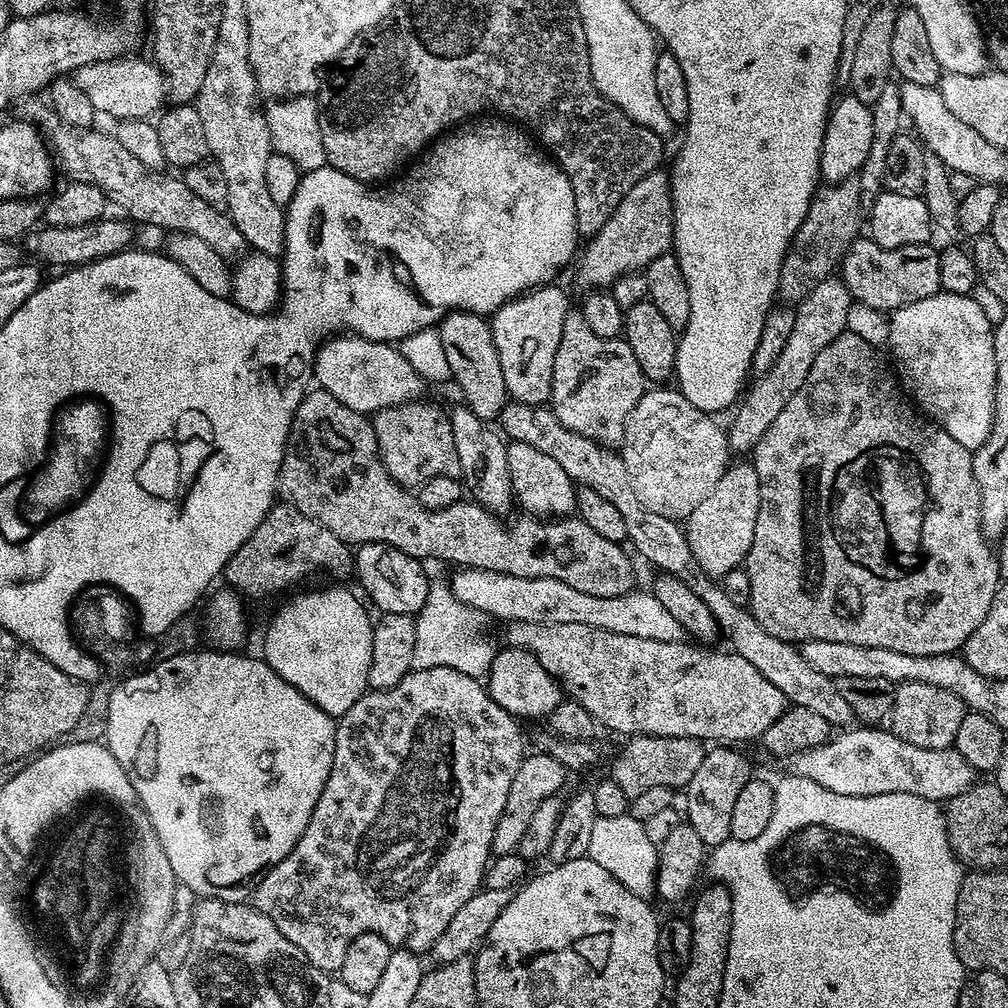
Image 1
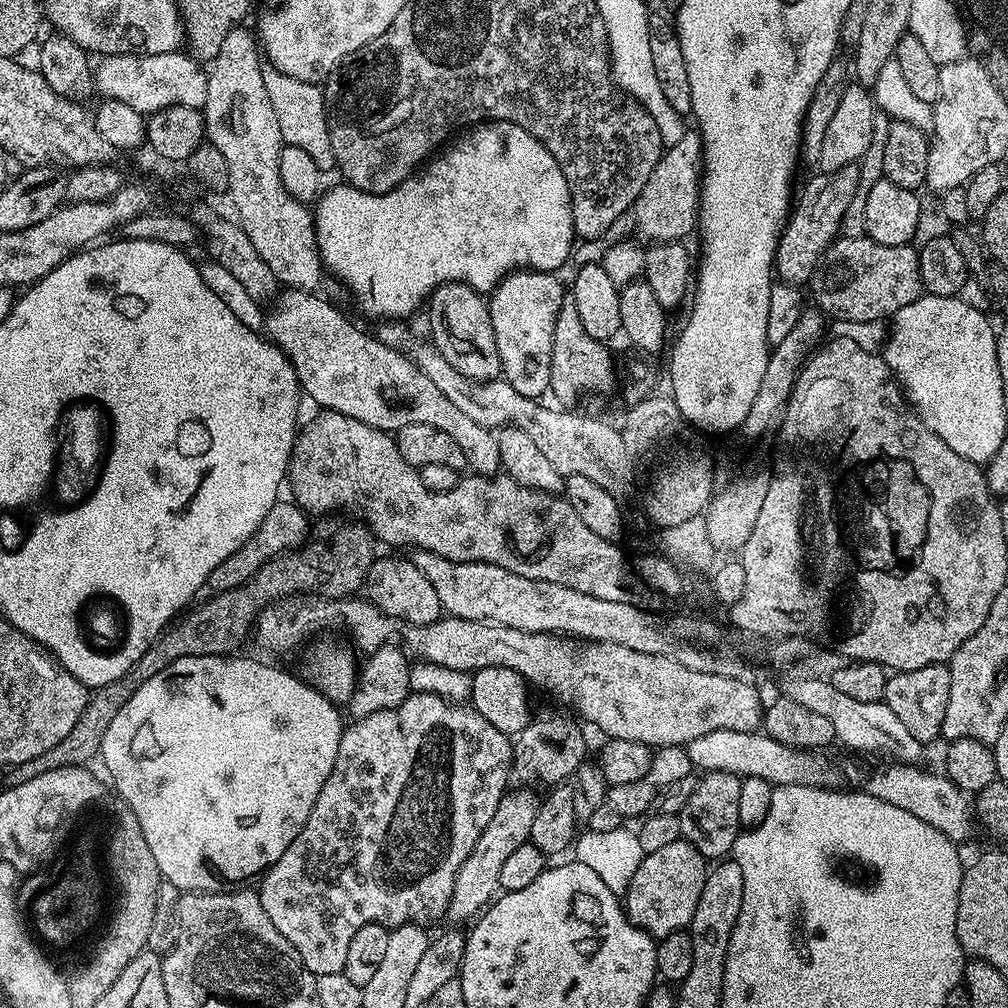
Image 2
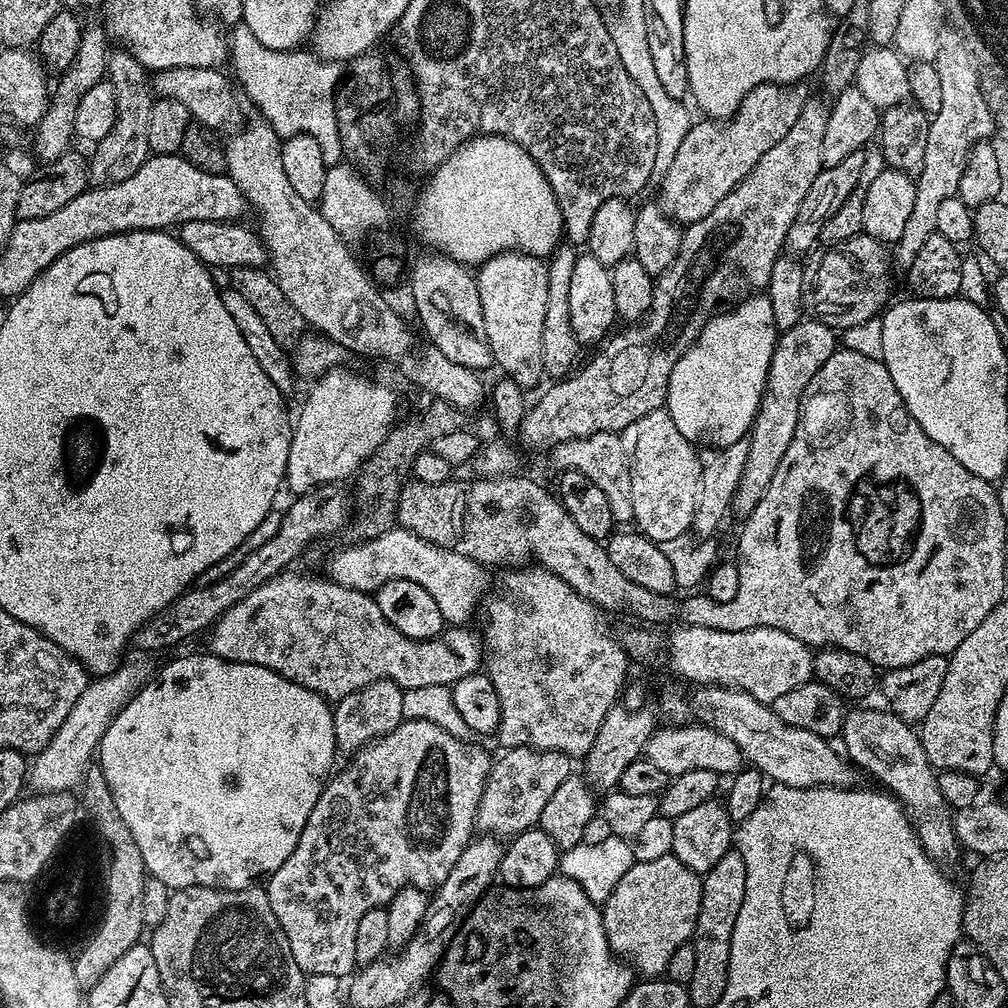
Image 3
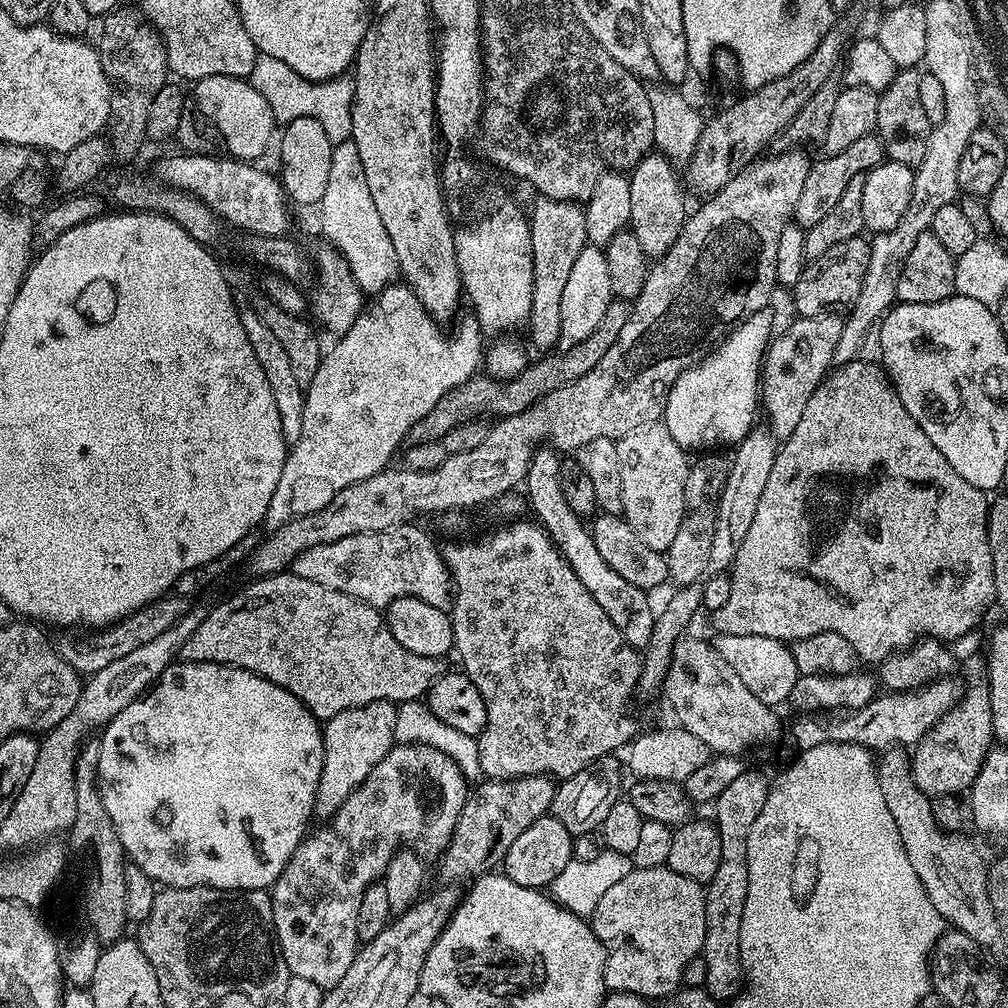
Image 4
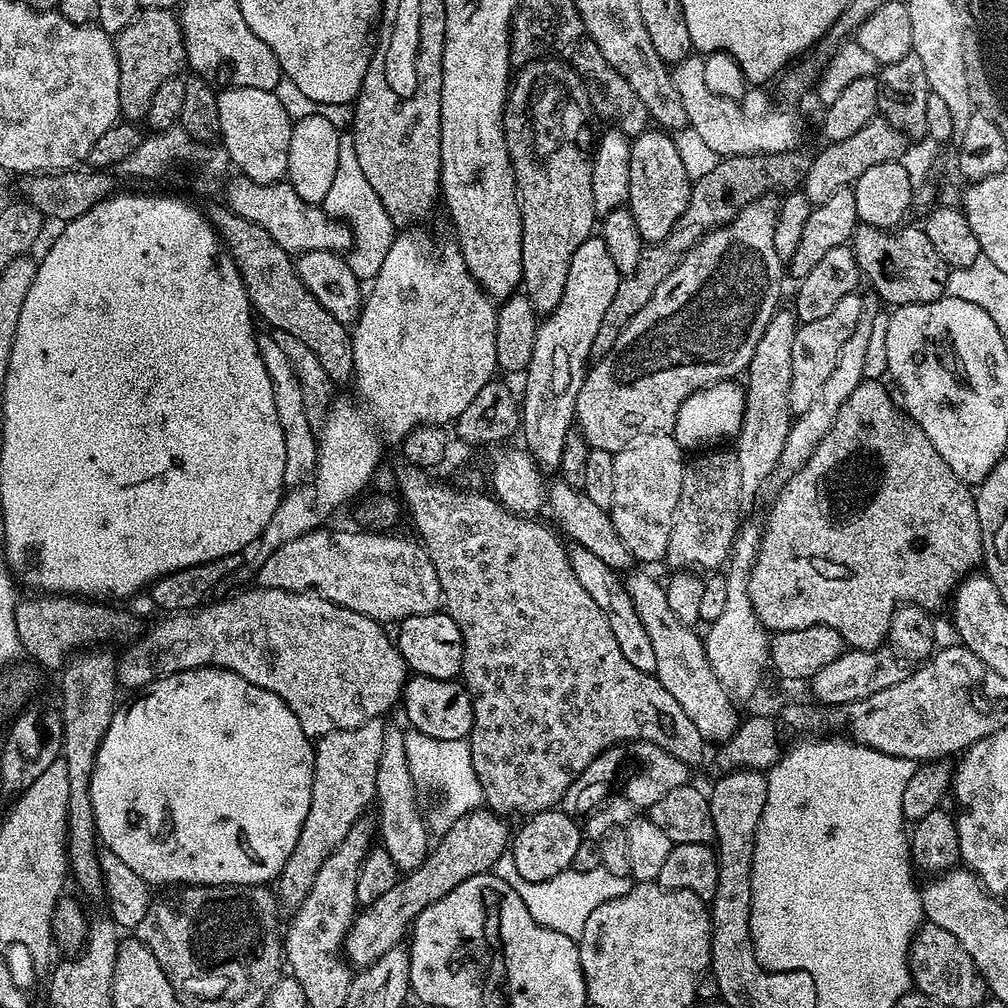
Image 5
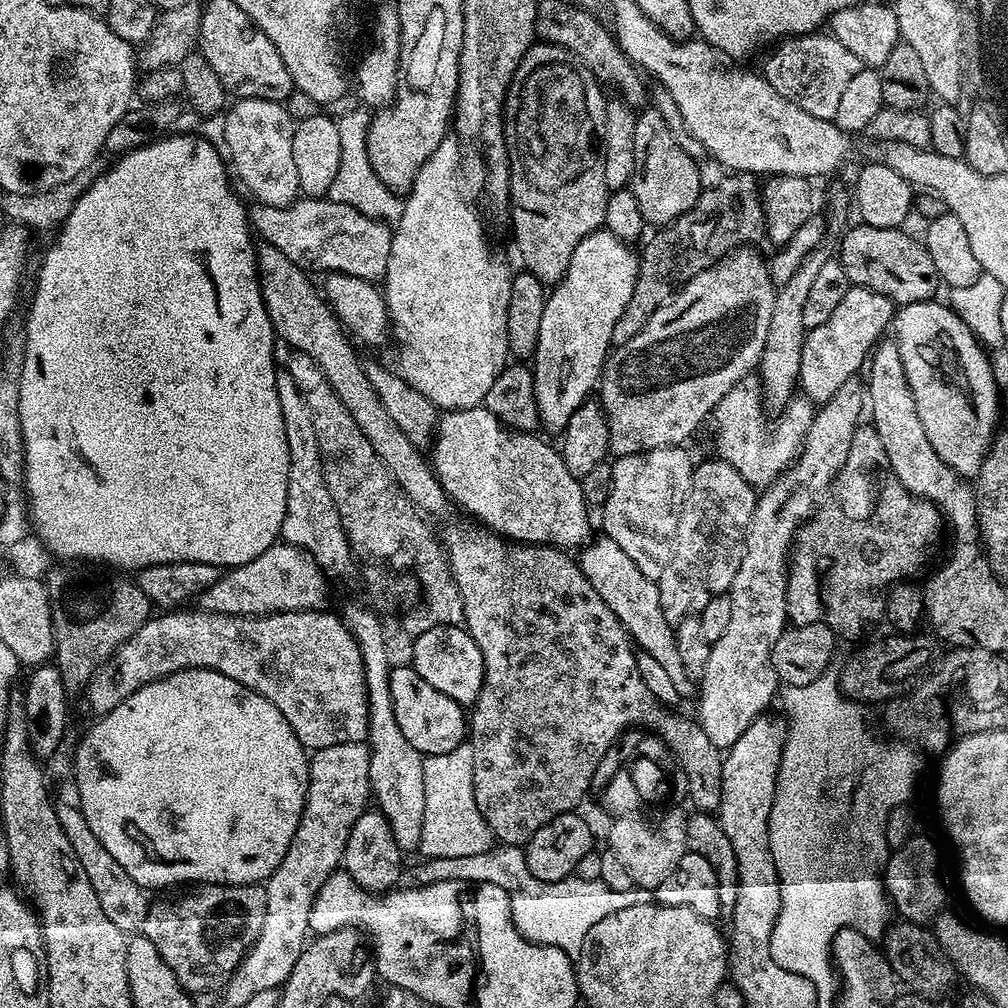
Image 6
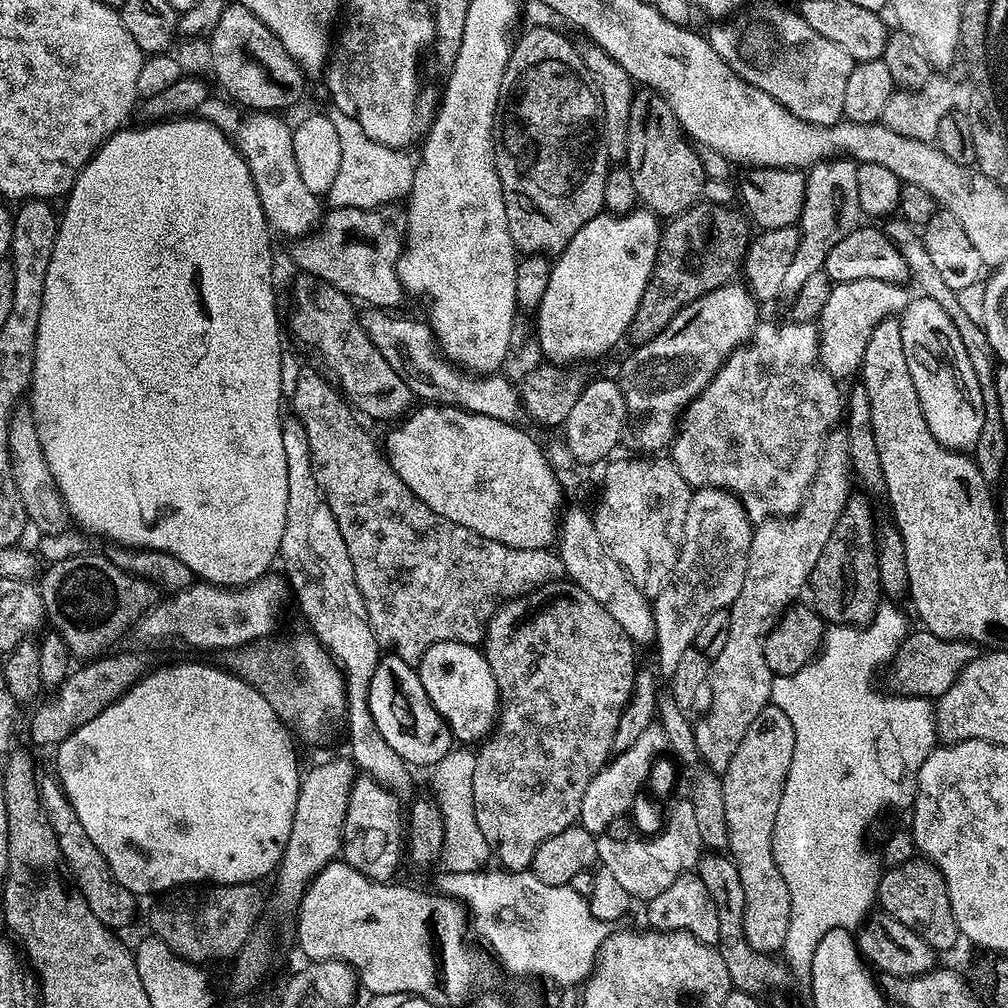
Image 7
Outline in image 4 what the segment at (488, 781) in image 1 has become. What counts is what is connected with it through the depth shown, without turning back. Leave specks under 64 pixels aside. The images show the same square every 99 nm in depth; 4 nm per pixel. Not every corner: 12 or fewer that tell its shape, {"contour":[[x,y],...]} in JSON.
{"contour":[[396,744],[270,889],[289,973],[336,988],[362,894],[440,858],[454,758]]}

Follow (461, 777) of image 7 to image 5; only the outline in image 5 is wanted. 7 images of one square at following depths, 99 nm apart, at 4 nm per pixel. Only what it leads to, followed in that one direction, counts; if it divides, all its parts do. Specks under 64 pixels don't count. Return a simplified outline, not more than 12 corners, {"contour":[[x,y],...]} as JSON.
{"contour":[[404,732],[433,833],[484,804],[468,740]]}

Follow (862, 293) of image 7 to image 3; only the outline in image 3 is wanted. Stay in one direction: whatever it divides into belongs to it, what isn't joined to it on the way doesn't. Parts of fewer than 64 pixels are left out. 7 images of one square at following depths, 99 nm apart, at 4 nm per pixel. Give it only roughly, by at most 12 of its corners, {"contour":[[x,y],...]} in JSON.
{"contour":[[811,318],[779,333],[731,511],[762,502],[806,386],[837,347]]}

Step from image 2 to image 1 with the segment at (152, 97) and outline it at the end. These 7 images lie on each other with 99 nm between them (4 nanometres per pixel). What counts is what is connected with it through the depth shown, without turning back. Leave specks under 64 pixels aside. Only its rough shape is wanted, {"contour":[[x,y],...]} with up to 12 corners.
{"contour":[[129,54],[78,66],[76,85],[113,121],[152,118],[166,81]]}

